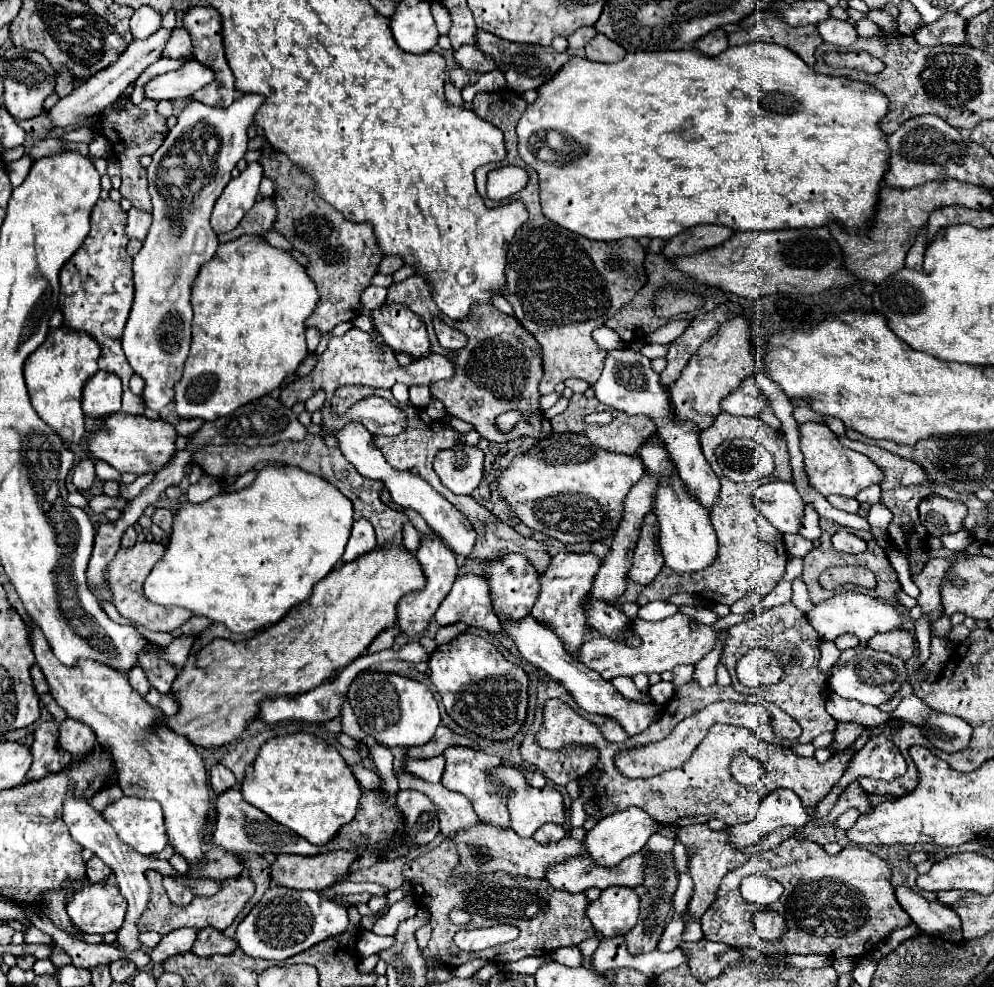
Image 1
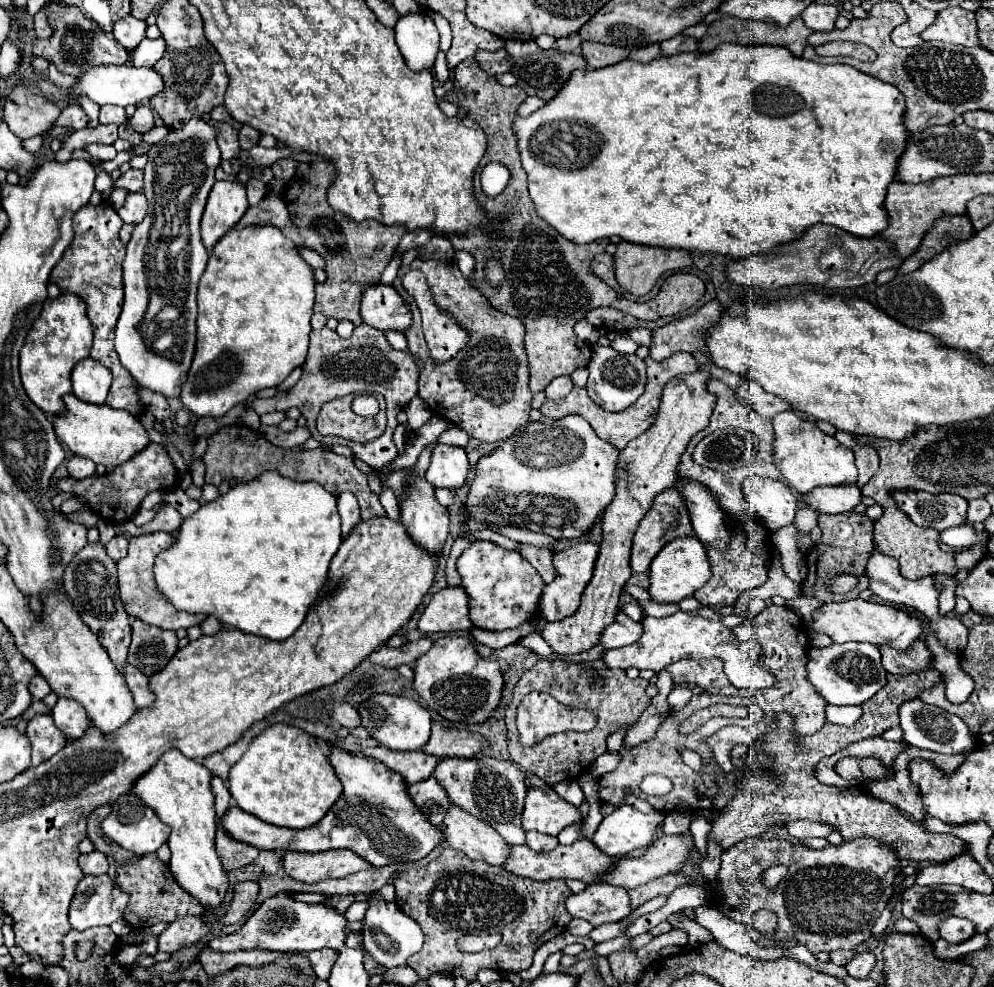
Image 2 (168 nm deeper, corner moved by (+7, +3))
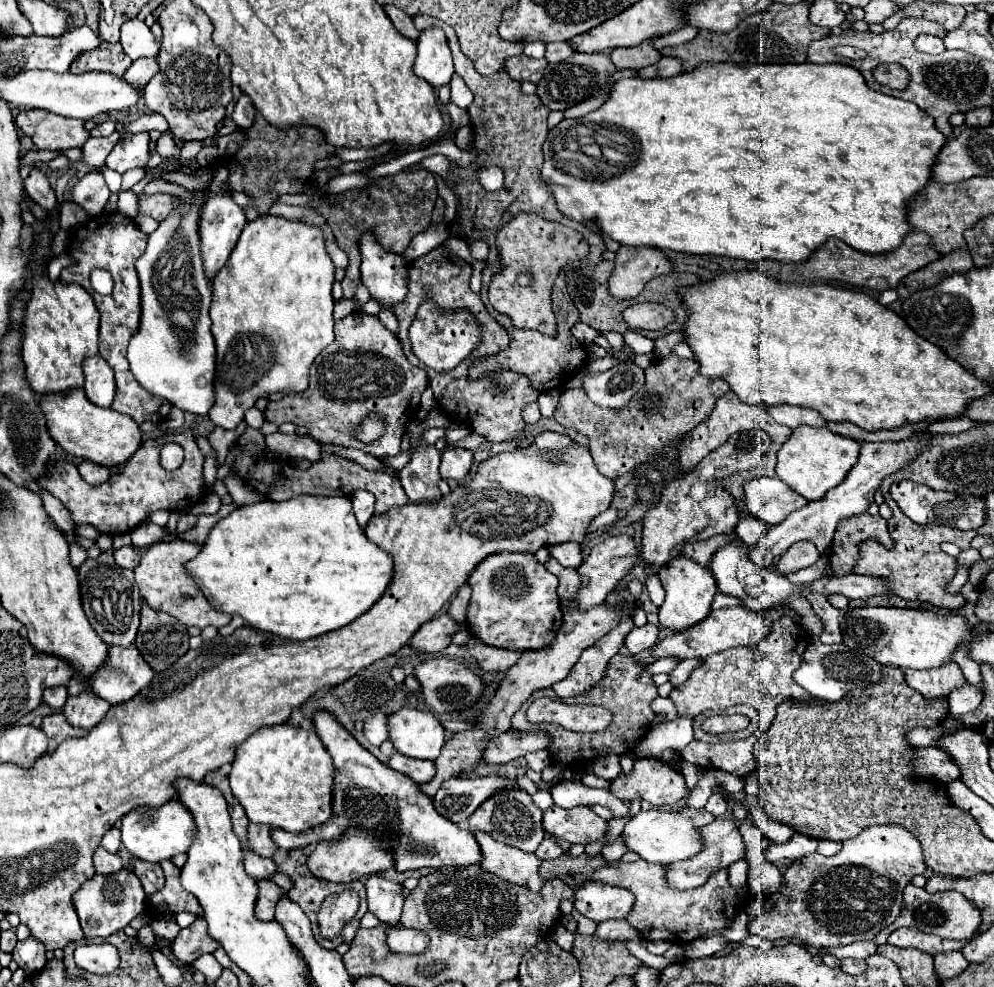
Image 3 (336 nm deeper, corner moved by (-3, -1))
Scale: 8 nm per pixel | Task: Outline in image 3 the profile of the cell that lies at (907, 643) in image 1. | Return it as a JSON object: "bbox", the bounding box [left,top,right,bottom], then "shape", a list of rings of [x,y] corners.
{"bbox":[903,661,965,697],"shape":[[[947,661],[935,669],[903,669],[905,681],[927,697],[941,697],[949,695],[953,689],[965,683],[965,677],[955,661]]]}

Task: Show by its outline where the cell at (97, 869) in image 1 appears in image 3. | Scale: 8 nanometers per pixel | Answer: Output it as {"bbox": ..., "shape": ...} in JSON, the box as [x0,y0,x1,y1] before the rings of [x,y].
{"bbox":[93,847,123,875],"shape":[[[99,847],[99,849],[95,851],[95,855],[93,855],[93,865],[95,865],[95,871],[97,871],[97,873],[103,873],[103,875],[111,875],[111,873],[115,873],[115,871],[119,871],[119,869],[123,867],[121,857],[105,851],[103,847]]]}

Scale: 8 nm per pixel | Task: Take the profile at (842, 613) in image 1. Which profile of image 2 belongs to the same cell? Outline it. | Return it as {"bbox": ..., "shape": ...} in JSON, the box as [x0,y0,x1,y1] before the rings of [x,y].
{"bbox":[809,599,923,651],"shape":[[[851,599],[843,603],[827,603],[823,605],[815,615],[813,621],[809,623],[813,631],[827,633],[833,637],[835,643],[847,643],[847,641],[857,641],[857,643],[871,643],[875,647],[879,645],[889,645],[897,651],[907,651],[913,641],[919,639],[923,627],[921,619],[913,613],[905,613],[893,605],[879,605],[863,599]]]}

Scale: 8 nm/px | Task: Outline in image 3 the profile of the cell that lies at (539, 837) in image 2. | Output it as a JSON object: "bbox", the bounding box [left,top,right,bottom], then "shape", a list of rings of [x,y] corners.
{"bbox":[535,837,563,859],"shape":[[[545,837],[545,839],[541,841],[541,845],[537,847],[535,855],[537,855],[539,859],[555,859],[555,857],[561,857],[561,855],[563,855],[563,849],[559,847],[557,841]]]}

